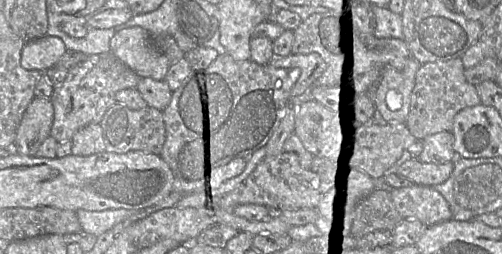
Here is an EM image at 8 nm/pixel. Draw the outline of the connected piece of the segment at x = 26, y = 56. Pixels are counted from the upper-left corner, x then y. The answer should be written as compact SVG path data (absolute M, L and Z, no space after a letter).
M46 35L24 44L20 65L26 70L44 73L55 66L65 51L66 47L60 38Z

